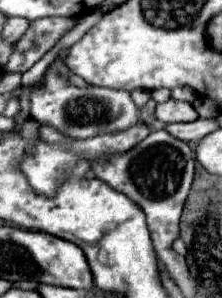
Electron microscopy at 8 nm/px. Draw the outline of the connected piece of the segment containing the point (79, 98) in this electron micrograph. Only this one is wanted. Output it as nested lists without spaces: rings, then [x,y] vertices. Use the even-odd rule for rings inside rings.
[[[56,58],[44,74],[44,82],[30,92],[30,118],[52,124],[58,132],[70,138],[92,138],[98,134],[118,132],[138,122],[138,108],[128,92],[110,88],[76,88],[68,82],[70,70],[64,60]]]

